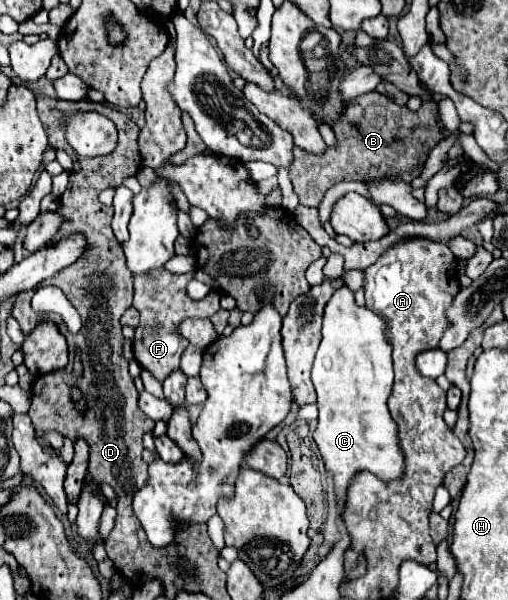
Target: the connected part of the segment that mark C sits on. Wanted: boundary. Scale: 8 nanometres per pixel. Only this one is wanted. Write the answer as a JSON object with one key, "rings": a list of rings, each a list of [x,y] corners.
{"rings":[[[348,286],[338,288],[326,304],[324,322],[322,322],[322,342],[316,352],[312,382],[318,394],[318,426],[314,432],[314,440],[324,456],[326,468],[334,472],[338,506],[344,506],[346,488],[356,470],[370,470],[372,474],[394,480],[404,472],[404,456],[396,444],[396,424],[388,412],[388,396],[392,392],[394,372],[392,372],[392,344],[386,338],[386,322],[366,306],[358,306],[354,300],[354,292]]]}

